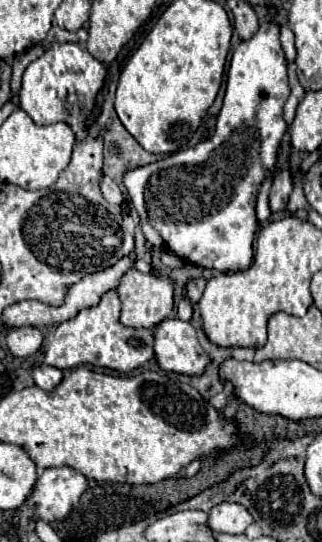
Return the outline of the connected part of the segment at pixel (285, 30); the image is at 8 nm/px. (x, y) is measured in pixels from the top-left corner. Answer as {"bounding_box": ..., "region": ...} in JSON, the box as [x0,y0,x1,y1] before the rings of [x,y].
{"bounding_box":[280,23,296,63],"region":[[[286,23],[280,25],[280,43],[282,43],[282,49],[286,53],[286,61],[292,63],[294,61],[294,55],[296,55],[296,49],[294,49],[294,33],[290,31],[290,27]]]}

